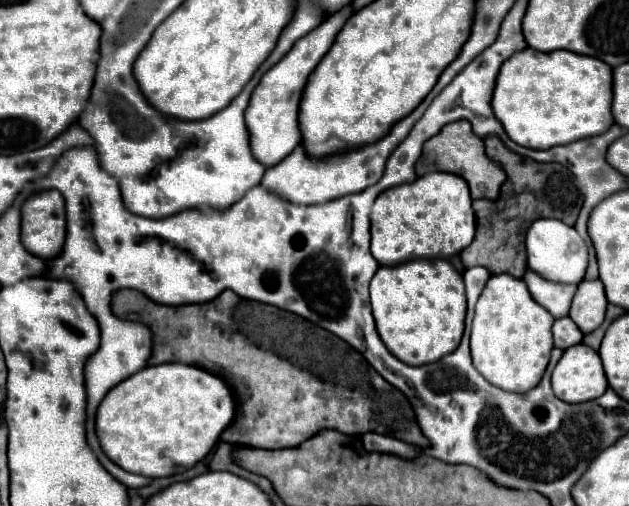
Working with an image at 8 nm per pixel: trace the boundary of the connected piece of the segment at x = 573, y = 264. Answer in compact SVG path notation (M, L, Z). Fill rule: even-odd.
M536 219L526 233L528 267L540 277L556 283L580 283L588 267L588 247L578 231L558 219Z

